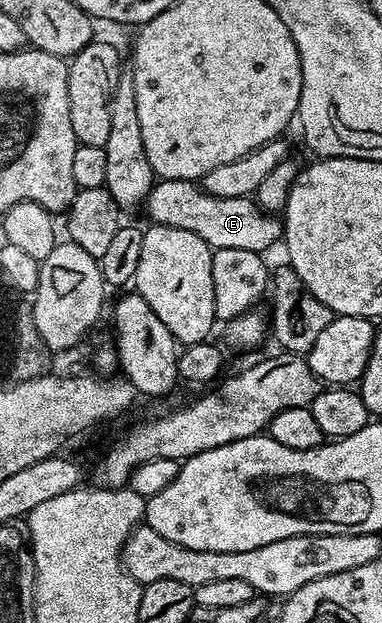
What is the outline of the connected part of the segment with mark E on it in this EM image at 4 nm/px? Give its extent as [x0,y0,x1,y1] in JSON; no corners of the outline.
[146,178,282,254]

